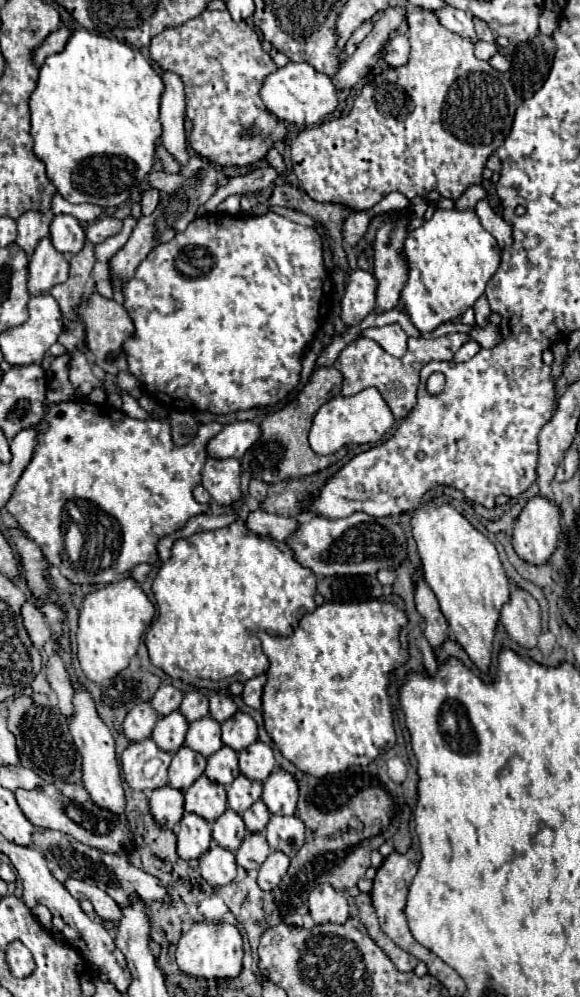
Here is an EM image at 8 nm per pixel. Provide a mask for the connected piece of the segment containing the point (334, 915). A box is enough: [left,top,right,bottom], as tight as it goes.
[307,883,349,925]

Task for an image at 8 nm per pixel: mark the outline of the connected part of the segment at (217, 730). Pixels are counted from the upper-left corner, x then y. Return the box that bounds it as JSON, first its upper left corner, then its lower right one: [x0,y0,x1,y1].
[185,717,223,757]

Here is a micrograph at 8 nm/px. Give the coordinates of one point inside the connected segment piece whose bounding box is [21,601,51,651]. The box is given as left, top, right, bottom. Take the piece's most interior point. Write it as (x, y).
(35, 624)

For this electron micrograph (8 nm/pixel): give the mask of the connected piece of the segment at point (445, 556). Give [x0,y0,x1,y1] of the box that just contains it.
[413,505,509,673]

